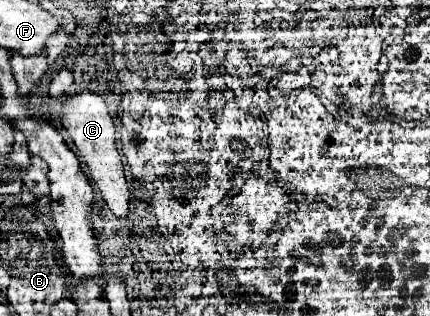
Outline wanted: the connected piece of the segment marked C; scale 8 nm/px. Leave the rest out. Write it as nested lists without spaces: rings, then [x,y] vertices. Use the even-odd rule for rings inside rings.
[[[82,90],[64,102],[64,106],[60,110],[60,120],[62,120],[64,128],[68,130],[70,140],[76,146],[76,152],[86,162],[86,166],[90,170],[90,180],[94,182],[96,190],[102,194],[102,200],[108,204],[109,209],[116,217],[125,218],[132,208],[132,192],[130,192],[130,184],[124,176],[122,156],[118,154],[116,138],[114,138],[116,128],[114,128],[114,120],[108,112],[106,102],[98,94],[94,94],[90,90]]]

